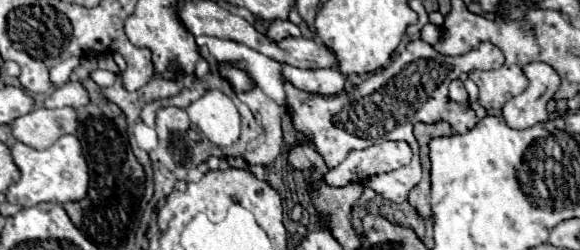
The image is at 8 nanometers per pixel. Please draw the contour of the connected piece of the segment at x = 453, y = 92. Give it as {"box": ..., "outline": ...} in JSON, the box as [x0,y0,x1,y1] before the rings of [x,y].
{"box":[449,79,469,105],"outline":[[[459,79],[451,81],[451,85],[449,85],[449,99],[455,101],[455,103],[469,105],[469,101],[467,101],[467,91],[465,91],[465,87],[463,87],[463,81],[459,81]]]}

